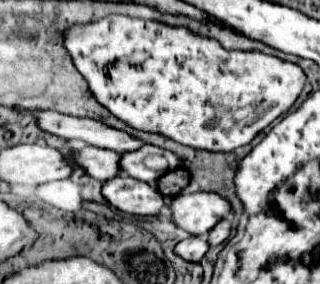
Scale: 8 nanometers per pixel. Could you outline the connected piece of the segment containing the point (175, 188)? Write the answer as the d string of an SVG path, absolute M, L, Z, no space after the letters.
M176 169L158 181L158 189L166 197L176 197L188 183L190 183L190 173L186 169Z

